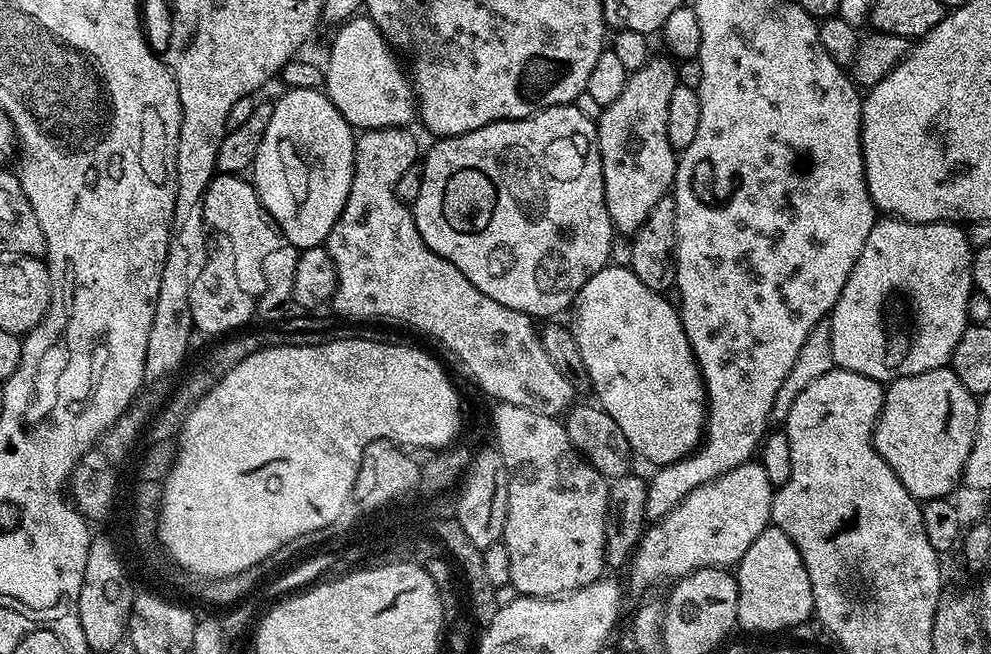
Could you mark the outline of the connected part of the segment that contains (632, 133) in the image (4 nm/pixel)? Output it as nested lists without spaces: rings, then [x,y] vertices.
[[[653,55],[638,71],[629,75],[626,86],[622,86],[622,94],[606,105],[596,125],[606,210],[617,233],[637,232],[642,222],[646,222],[650,210],[654,210],[663,196],[669,195],[676,182],[678,152],[670,146],[666,134],[666,114],[678,83],[677,65],[664,56]]]

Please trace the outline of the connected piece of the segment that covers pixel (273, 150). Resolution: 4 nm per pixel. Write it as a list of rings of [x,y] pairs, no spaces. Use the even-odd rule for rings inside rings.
[[[292,88],[271,105],[270,122],[262,134],[258,154],[250,169],[250,181],[265,213],[274,221],[279,234],[298,250],[321,247],[346,206],[352,185],[352,167],[356,136],[352,125],[332,105],[332,100],[319,88]]]

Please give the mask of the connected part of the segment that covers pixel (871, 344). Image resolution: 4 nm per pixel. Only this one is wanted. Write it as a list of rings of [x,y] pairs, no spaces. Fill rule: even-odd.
[[[880,218],[870,230],[870,238],[866,238],[866,246],[862,246],[862,254],[858,254],[858,262],[854,262],[854,270],[850,270],[850,278],[846,278],[846,286],[842,286],[842,294],[832,307],[830,323],[832,326],[832,363],[835,367],[845,368],[863,376],[869,376],[881,382],[891,382],[903,376],[922,374],[926,370],[945,367],[954,354],[954,346],[958,346],[958,338],[968,329],[968,303],[974,291],[972,283],[972,257],[974,255],[970,236],[961,225],[955,222],[947,224],[915,224],[899,218]]]

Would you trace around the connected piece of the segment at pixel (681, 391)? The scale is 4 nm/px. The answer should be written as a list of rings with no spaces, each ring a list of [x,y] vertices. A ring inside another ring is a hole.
[[[606,266],[601,272],[594,274],[586,282],[586,286],[582,286],[582,290],[576,295],[574,305],[576,324],[574,323],[574,331],[578,342],[578,350],[582,354],[582,362],[586,362],[586,370],[592,383],[592,392],[594,396],[600,399],[598,401],[599,407],[611,418],[614,418],[614,422],[618,424],[622,434],[626,434],[626,441],[628,441],[633,453],[637,457],[645,456],[652,463],[652,466],[673,464],[691,456],[700,447],[700,442],[706,435],[706,397],[704,394],[704,380],[700,376],[700,367],[696,365],[692,347],[684,333],[677,305],[673,301],[671,304],[668,298],[665,298],[661,293],[642,286],[642,282],[638,282],[638,278],[632,273],[631,268],[627,266],[621,266],[621,268],[612,267]]]

